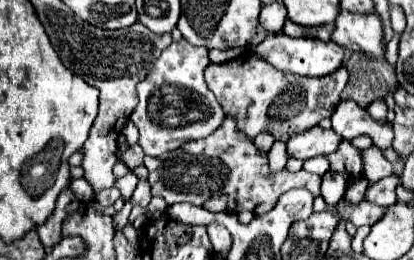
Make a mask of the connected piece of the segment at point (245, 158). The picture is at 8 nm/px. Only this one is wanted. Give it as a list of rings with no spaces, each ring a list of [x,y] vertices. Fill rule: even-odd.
[[[232,117],[225,118],[218,131],[212,133],[212,137],[206,137],[204,141],[184,143],[180,149],[164,153],[164,157],[144,157],[144,165],[148,169],[148,179],[152,179],[152,193],[162,197],[168,205],[202,205],[210,197],[228,195],[230,213],[248,209],[256,217],[268,213],[268,209],[274,209],[278,197],[294,187],[306,187],[314,197],[318,197],[322,181],[320,175],[312,175],[304,169],[296,173],[288,169],[272,173],[268,155],[256,149],[254,141],[238,129]]]

